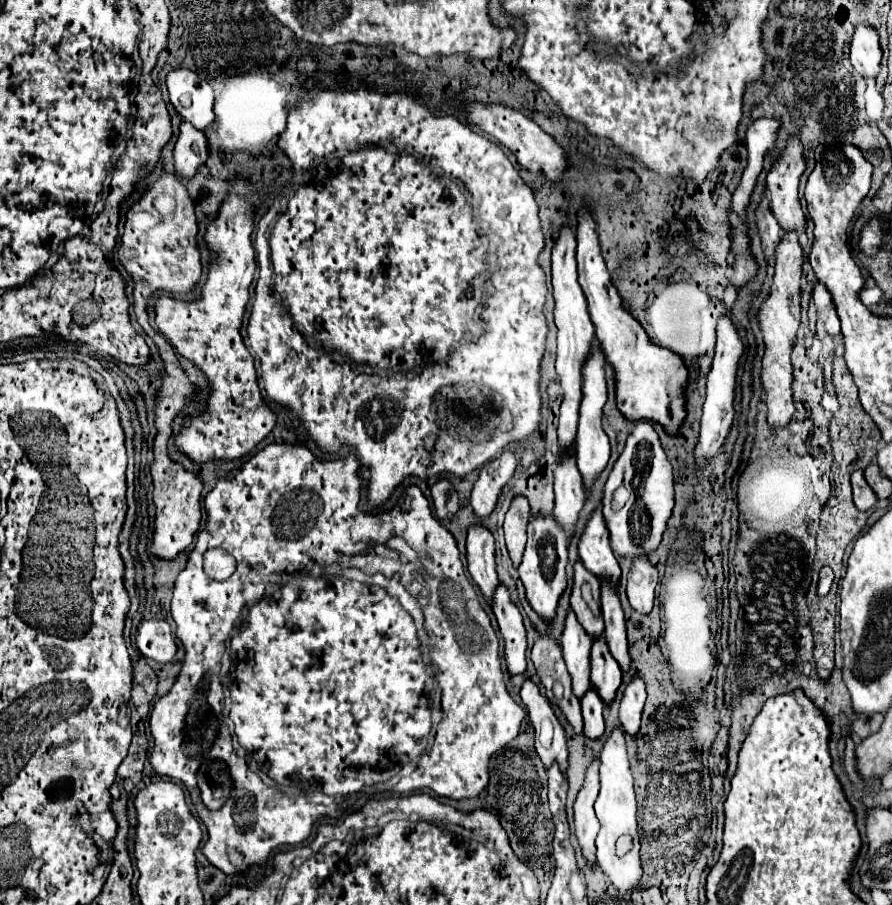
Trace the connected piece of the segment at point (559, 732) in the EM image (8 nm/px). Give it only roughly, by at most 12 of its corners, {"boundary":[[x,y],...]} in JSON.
{"boundary":[[526,677],[520,689],[536,751],[566,773],[566,733],[552,703]]}

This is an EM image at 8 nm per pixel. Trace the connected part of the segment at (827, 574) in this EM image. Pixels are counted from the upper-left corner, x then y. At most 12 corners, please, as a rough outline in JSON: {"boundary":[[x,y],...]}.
{"boundary":[[820,569],[816,595],[824,597],[832,585],[832,569]]}

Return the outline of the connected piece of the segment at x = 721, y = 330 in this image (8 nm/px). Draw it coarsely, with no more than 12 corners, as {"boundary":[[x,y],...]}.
{"boundary":[[718,321],[696,465],[716,455],[734,421],[742,341]]}

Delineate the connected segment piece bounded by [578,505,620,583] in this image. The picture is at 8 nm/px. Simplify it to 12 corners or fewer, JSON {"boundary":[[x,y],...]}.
{"boundary":[[602,505],[582,531],[578,553],[600,579],[620,581]]}

